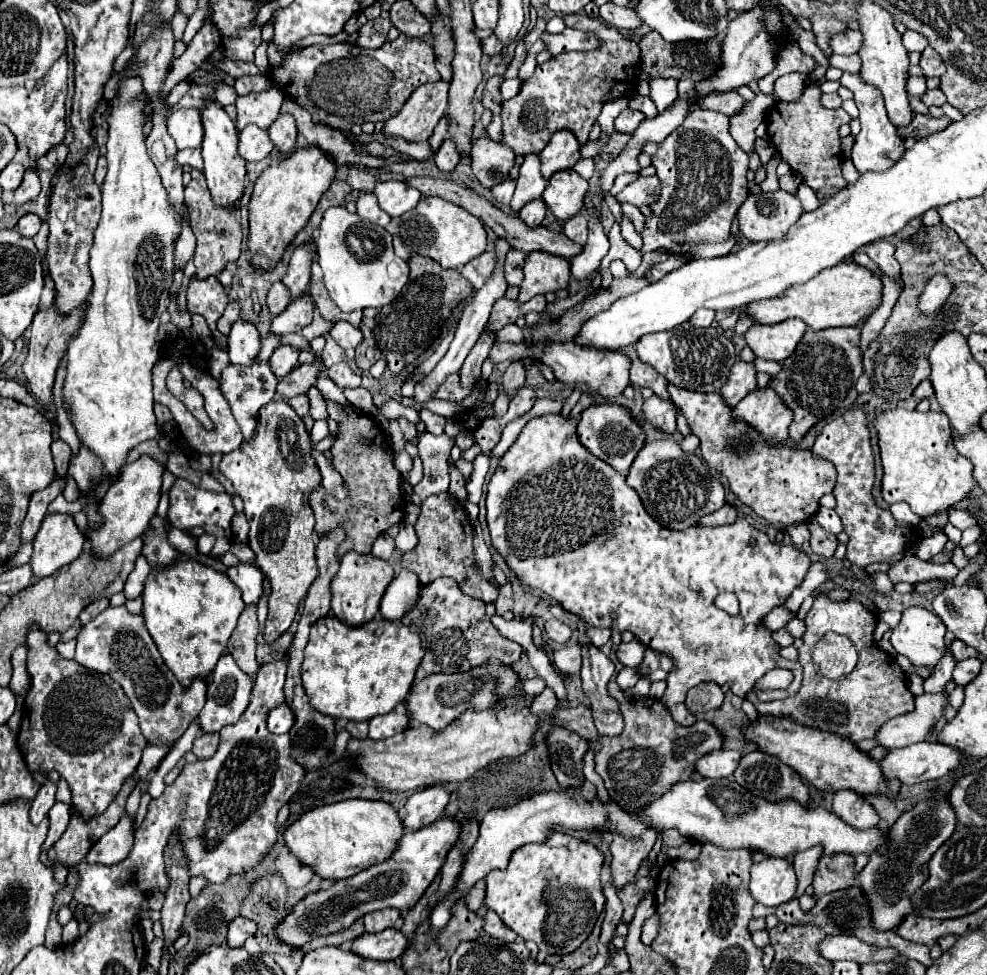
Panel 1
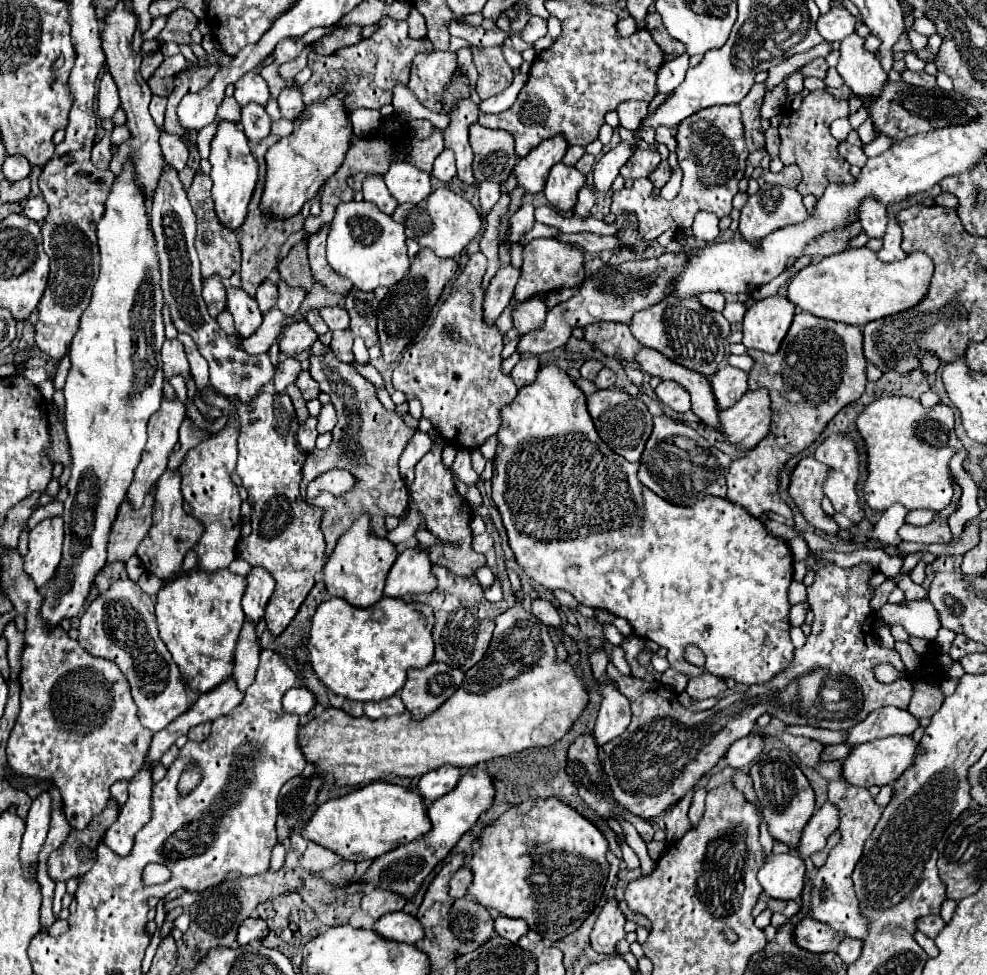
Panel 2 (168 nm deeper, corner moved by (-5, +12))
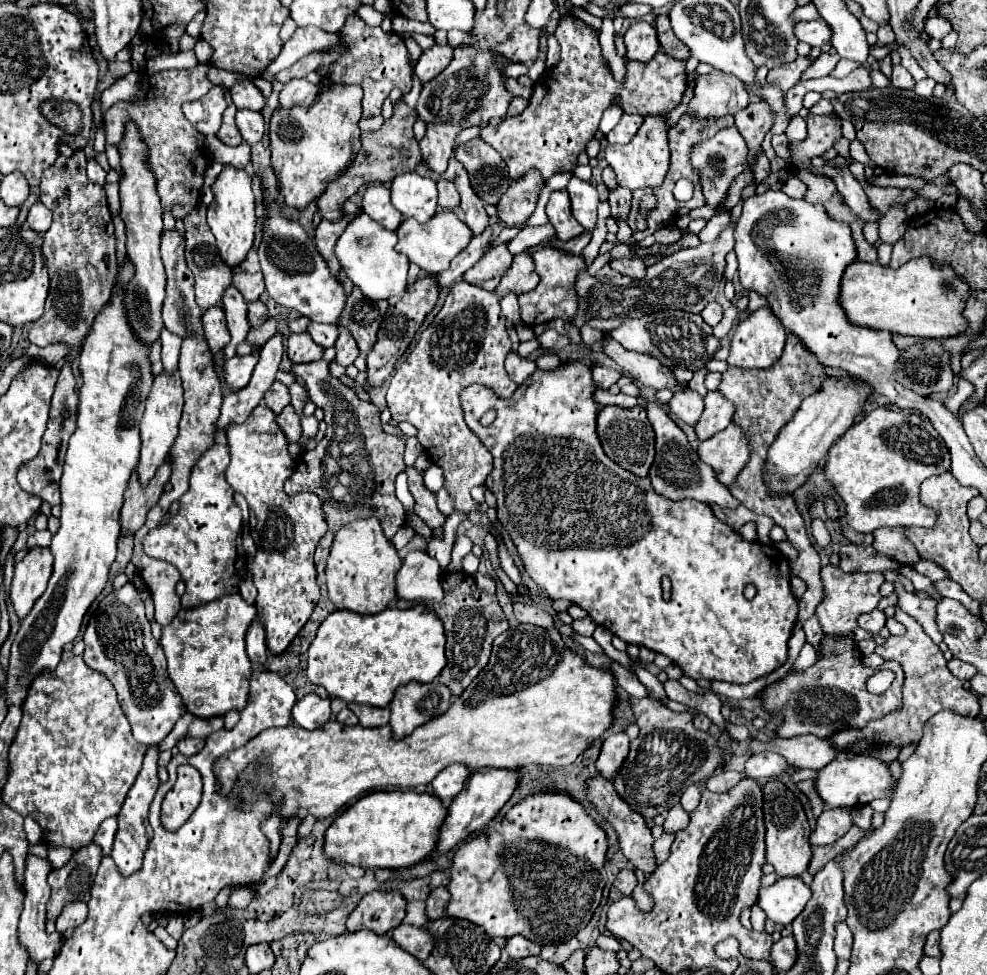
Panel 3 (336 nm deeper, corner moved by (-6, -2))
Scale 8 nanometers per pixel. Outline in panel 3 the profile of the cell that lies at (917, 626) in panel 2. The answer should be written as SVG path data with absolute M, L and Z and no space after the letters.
M872 610L872 612L868 612L868 614L862 614L862 616L858 618L858 624L860 624L860 628L876 634L876 632L880 632L882 626L886 624L886 616L884 616L884 612L880 612L880 610Z

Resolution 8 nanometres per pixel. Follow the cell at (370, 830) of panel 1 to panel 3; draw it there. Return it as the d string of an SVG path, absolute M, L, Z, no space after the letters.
M372 792L346 808L326 830L324 854L342 864L376 868L408 868L424 862L438 842L438 828L446 808L434 794L416 792Z

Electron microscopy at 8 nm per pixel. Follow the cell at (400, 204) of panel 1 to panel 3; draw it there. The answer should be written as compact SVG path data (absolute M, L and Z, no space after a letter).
M414 172L392 180L392 204L404 218L428 222L436 214L436 182Z

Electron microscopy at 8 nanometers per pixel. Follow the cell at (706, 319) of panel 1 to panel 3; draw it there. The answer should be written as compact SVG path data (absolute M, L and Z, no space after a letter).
M710 302L702 312L700 316L710 324L710 326L716 326L720 320L722 320L722 306L718 302Z

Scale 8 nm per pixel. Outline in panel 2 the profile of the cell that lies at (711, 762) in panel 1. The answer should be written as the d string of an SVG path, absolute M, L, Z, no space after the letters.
M755 734L755 736L745 736L741 740L737 740L725 754L727 758L727 764L731 768L743 768L743 766L749 766L753 764L759 754L763 752L765 748L765 738Z

